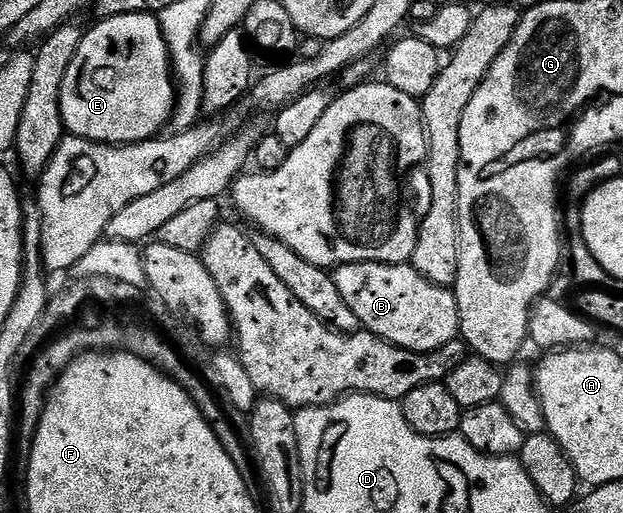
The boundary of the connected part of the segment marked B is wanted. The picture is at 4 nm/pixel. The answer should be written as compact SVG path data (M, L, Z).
M347 263L332 270L335 287L343 295L343 303L355 311L361 329L395 347L416 353L430 353L443 343L458 340L461 331L457 295L452 288L436 285L419 275L412 264Z

